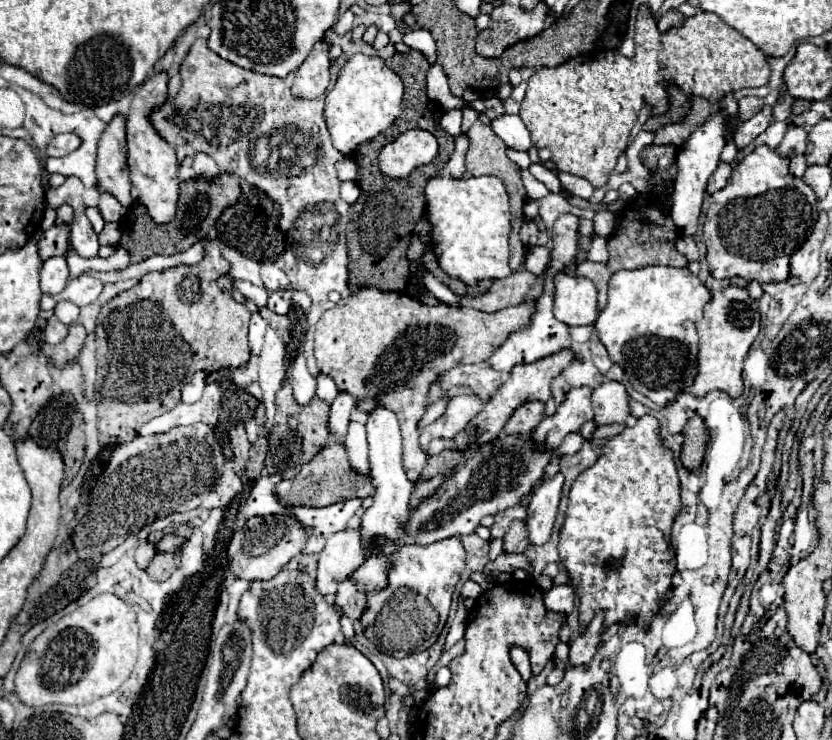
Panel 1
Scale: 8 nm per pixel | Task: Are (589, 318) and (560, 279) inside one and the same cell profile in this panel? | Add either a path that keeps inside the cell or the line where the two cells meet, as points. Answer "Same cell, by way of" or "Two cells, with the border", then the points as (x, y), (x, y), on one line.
Same cell, by way of (574, 299)

